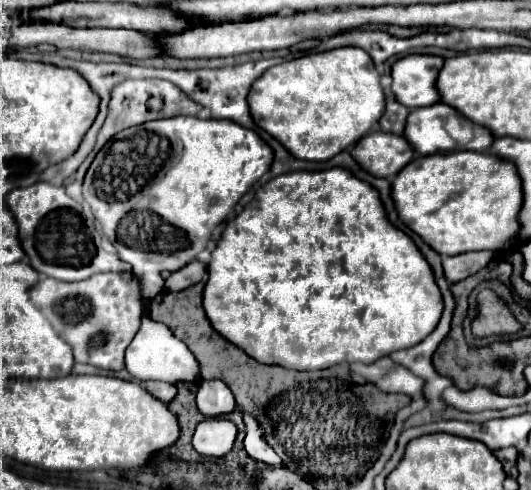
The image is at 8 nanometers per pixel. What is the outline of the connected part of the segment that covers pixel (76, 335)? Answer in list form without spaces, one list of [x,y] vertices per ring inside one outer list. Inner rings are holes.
[[[100,273],[76,283],[42,279],[36,285],[36,291],[32,287],[32,293],[36,295],[36,305],[48,317],[50,325],[54,325],[60,337],[72,347],[76,363],[88,363],[108,371],[124,369],[124,351],[134,339],[142,317],[140,285],[132,273]],[[100,331],[108,335],[106,345],[90,349],[90,337]]]

